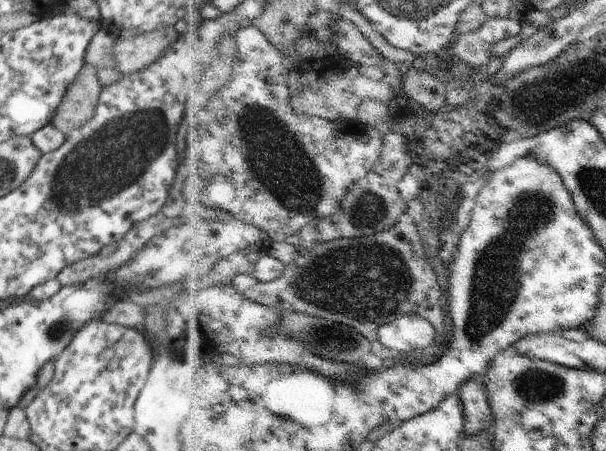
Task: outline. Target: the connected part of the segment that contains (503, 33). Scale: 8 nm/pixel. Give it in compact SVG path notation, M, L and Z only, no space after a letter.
M487 18L485 24L478 30L457 37L454 42L453 56L447 59L450 63L467 62L474 71L484 65L490 65L490 53L501 41L520 35L523 22L508 18Z

